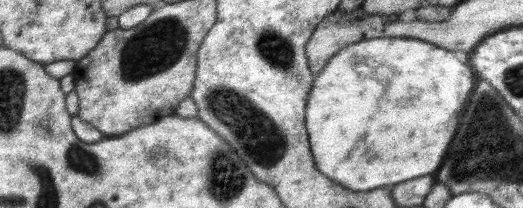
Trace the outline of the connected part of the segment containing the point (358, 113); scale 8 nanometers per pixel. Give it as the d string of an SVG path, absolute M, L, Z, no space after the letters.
M387 36L359 41L340 49L314 78L306 103L305 127L316 168L328 179L339 183L342 187L363 192L378 190L379 188L390 188L399 183L434 173L441 167L441 163L445 159L447 147L449 147L449 143L451 143L451 139L453 139L453 135L457 131L459 119L463 115L463 109L467 105L467 99L469 99L477 79L477 75L469 64L459 61L452 51L437 47L435 44L422 39L406 36Z

